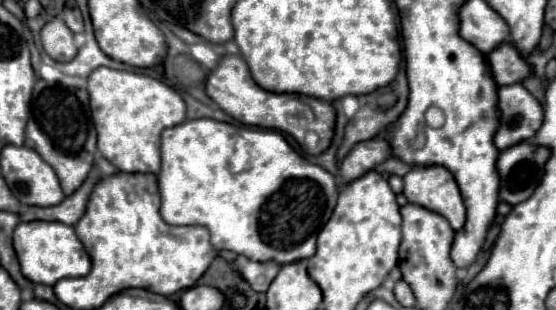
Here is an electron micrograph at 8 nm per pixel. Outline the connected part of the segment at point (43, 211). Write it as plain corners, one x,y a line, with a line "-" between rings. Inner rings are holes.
89,174
89,178
83,182
83,186
67,196
61,204
57,206
49,206
49,208
39,208
39,206
27,206
21,214
21,222
31,222
31,220
57,220
63,224
73,226
85,212
85,204
89,198
89,192
93,188
93,184
97,182
97,174

